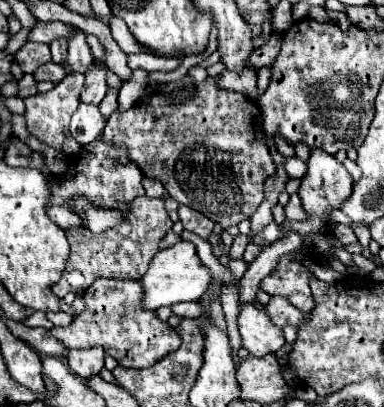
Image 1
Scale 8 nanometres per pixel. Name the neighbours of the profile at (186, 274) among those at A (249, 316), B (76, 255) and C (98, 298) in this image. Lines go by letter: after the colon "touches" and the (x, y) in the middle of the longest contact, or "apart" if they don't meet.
A: apart
B: touches (148, 265)
C: touches (141, 299)

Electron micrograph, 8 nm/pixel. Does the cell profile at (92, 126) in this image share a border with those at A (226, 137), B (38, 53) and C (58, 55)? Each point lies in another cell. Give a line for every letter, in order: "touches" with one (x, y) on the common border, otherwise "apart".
A: touches (103, 127)
B: apart
C: apart

